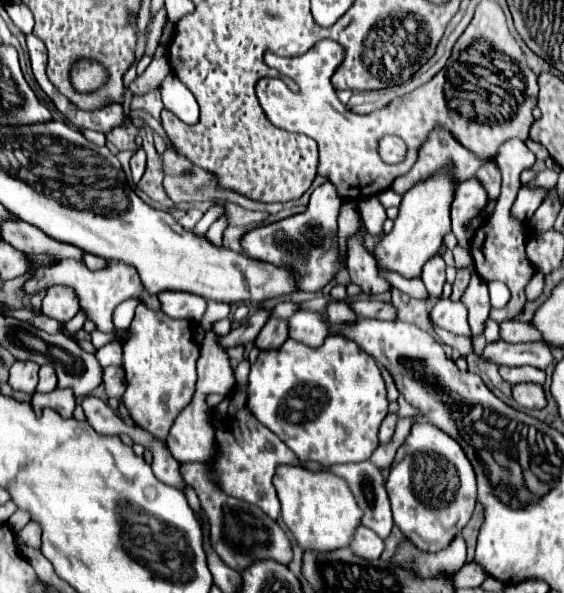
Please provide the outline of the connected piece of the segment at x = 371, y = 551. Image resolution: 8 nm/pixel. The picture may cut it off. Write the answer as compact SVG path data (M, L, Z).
M357 526L355 528L355 534L353 534L353 540L349 542L349 548L359 558L375 560L383 552L383 540L375 532L371 532L369 528Z

